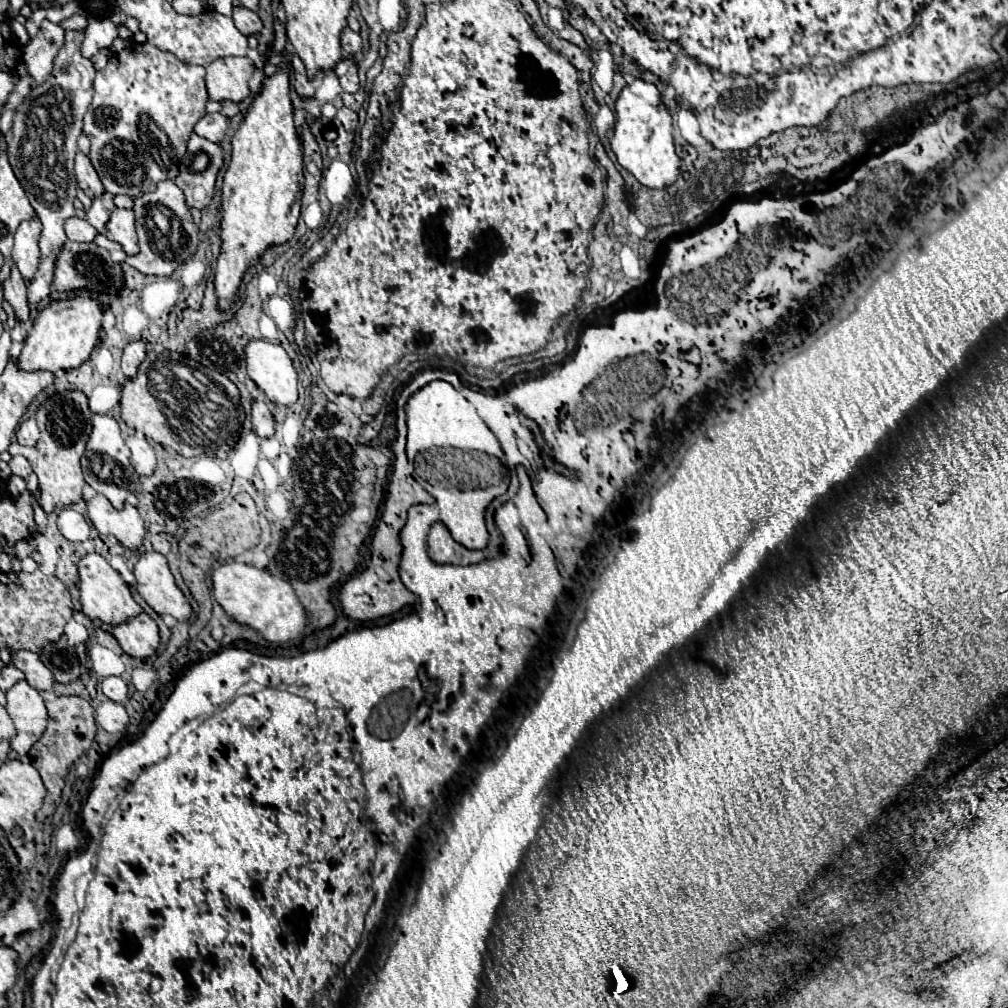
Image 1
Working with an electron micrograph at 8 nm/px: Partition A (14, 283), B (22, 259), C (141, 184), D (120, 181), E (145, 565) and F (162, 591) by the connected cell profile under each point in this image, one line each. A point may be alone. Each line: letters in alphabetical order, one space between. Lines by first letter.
A
B
C D
E F

